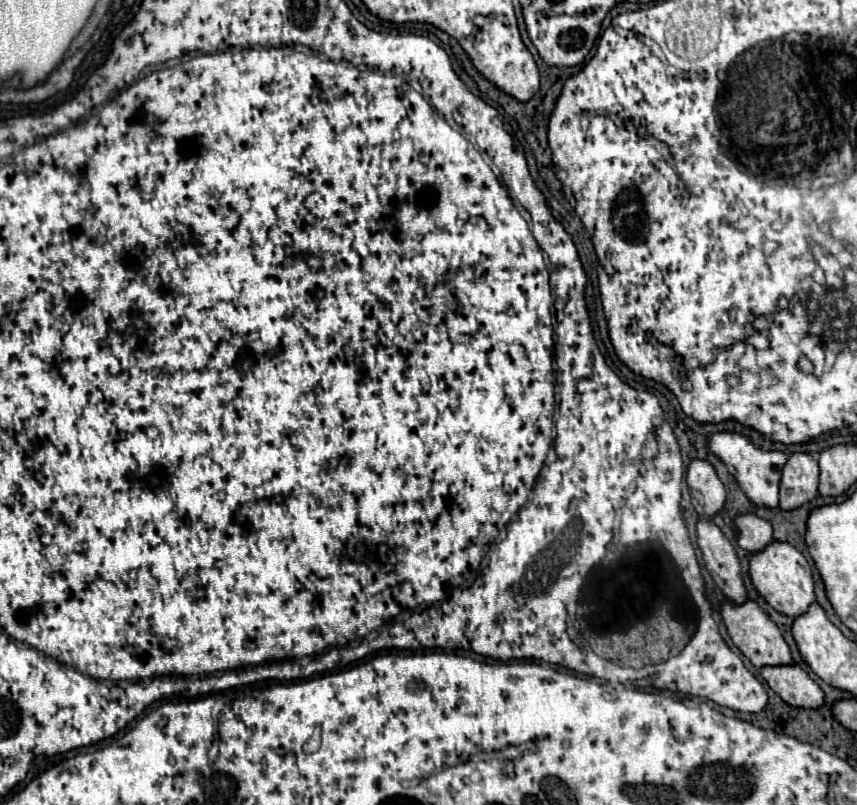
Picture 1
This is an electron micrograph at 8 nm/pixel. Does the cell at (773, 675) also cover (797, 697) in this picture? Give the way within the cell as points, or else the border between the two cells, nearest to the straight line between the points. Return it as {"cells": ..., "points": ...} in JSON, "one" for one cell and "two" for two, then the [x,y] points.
{"cells":"one","points":[[792,689],[798,696]]}

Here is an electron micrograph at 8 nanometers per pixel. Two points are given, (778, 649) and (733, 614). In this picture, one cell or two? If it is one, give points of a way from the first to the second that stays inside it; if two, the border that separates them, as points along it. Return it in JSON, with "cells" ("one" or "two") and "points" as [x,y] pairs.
{"cells":"one","points":[[769,648]]}

